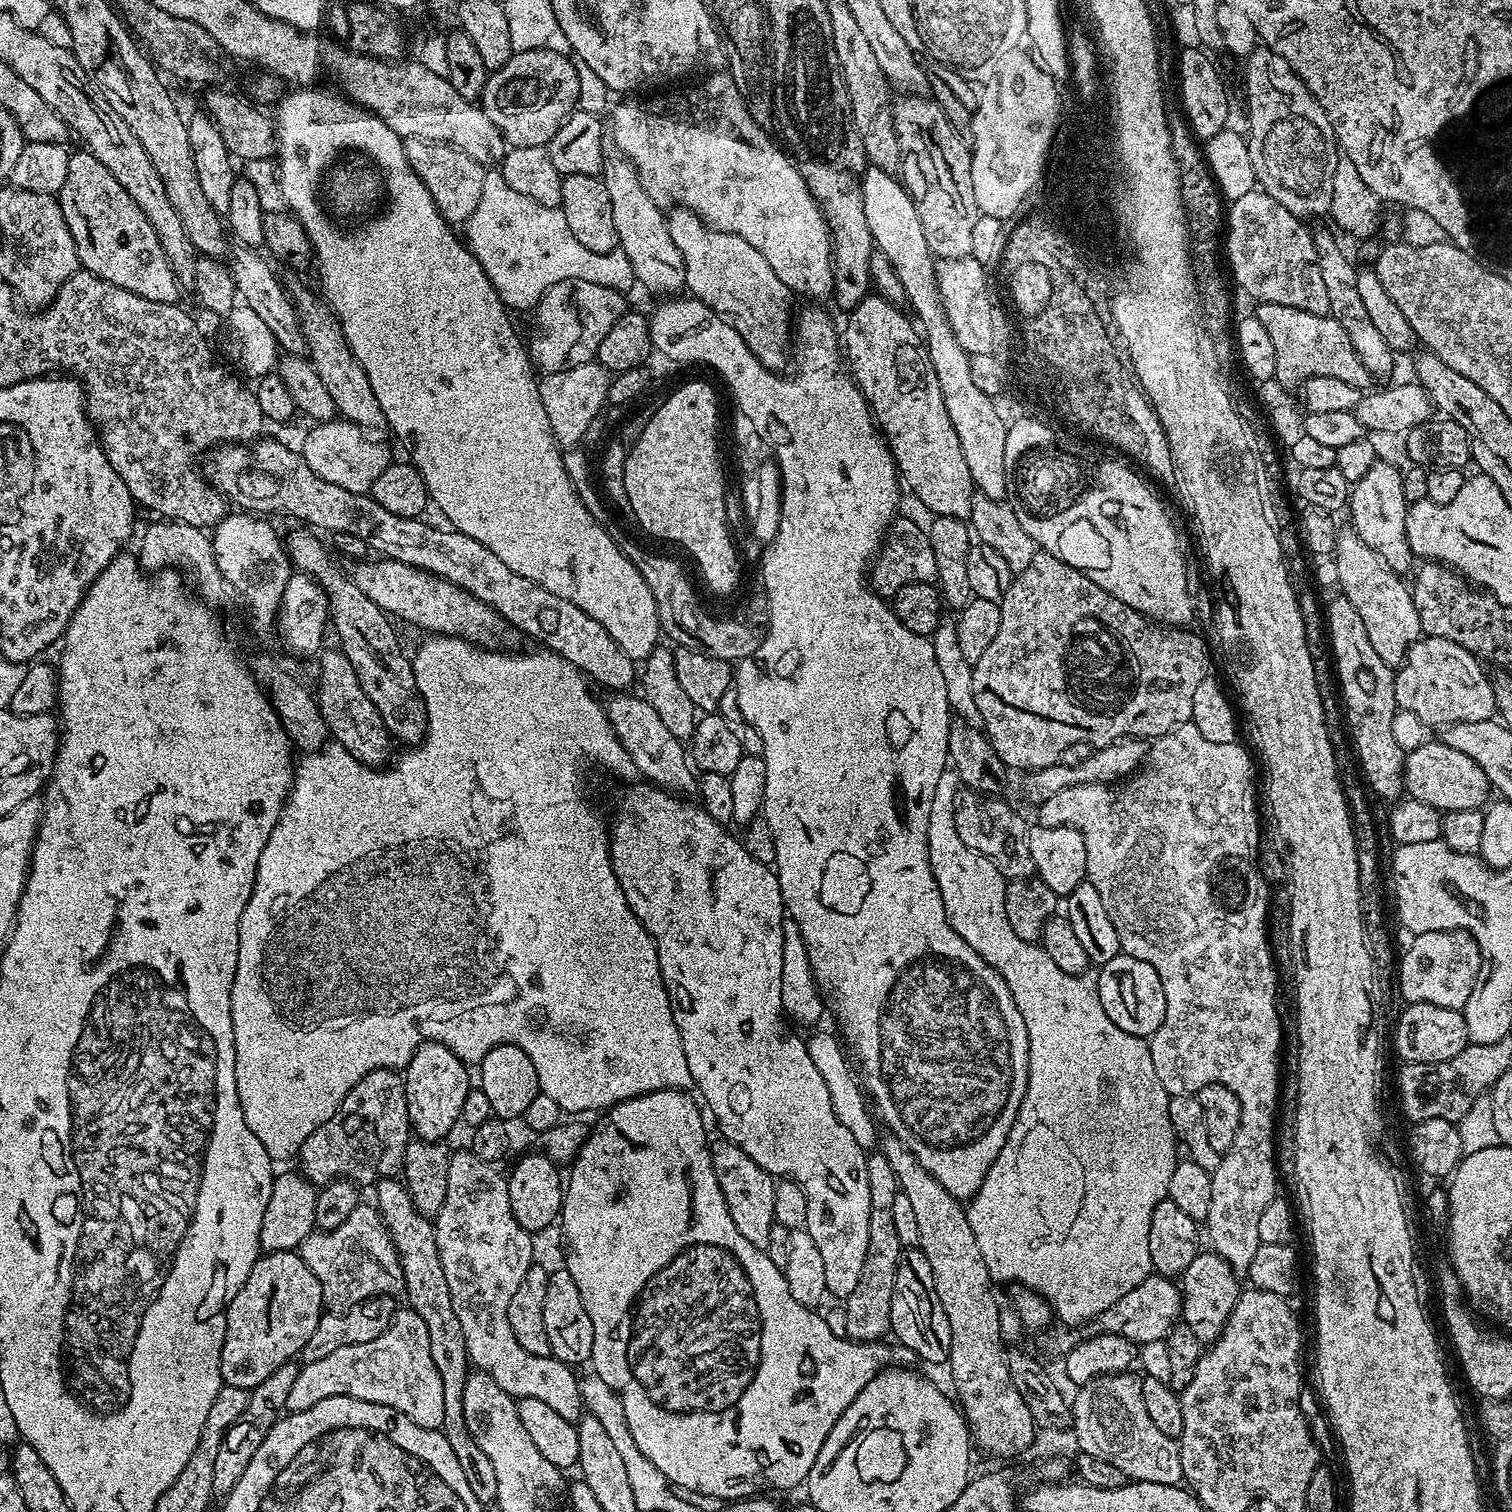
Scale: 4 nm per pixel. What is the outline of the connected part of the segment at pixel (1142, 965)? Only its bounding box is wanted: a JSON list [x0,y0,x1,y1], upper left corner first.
[1096,954,1166,1038]

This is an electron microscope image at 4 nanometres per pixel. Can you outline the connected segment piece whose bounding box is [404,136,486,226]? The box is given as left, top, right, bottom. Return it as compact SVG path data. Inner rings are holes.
M410 136L404 140L404 154L414 174L426 186L430 198L444 215L444 219L456 226L463 225L472 216L478 198L482 198L485 165L470 158L470 154L462 154L462 150L454 146L423 140L417 136Z

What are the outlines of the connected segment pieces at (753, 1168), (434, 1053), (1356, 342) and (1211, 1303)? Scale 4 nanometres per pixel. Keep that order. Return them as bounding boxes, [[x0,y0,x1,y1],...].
[[712,1142,776,1249],[402,1040,470,1142],[1316,232,1394,378],[1182,1250,1242,1346]]

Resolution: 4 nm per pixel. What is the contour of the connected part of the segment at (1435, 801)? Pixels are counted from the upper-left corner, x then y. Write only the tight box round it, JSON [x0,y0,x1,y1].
[1404,742,1490,813]

